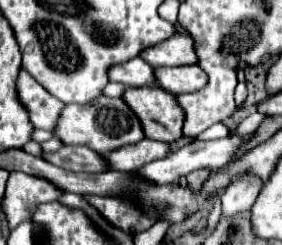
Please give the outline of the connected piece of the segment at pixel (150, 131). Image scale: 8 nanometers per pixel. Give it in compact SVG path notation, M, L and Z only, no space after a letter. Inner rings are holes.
M142 86L126 88L122 98L140 118L146 138L174 142L182 136L186 112L180 108L174 94L160 90L158 86Z

